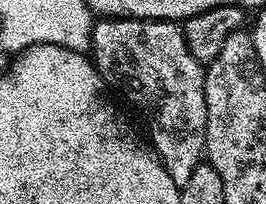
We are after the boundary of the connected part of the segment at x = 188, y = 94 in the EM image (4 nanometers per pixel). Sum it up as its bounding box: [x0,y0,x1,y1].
[90,16,206,188]

